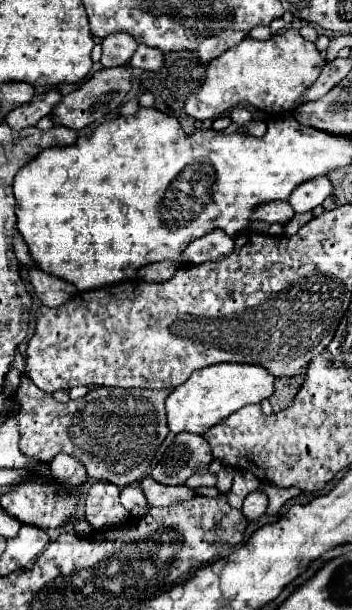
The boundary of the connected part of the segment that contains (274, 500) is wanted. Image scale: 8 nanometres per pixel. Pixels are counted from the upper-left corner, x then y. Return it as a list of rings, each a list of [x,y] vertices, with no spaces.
[[[266,485],[266,487],[264,487],[264,491],[270,495],[268,513],[278,513],[278,511],[280,511],[280,507],[282,507],[288,499],[292,499],[292,497],[296,497],[296,495],[300,495],[300,493],[302,493],[298,487],[280,489],[280,487],[274,487],[274,485]]]

